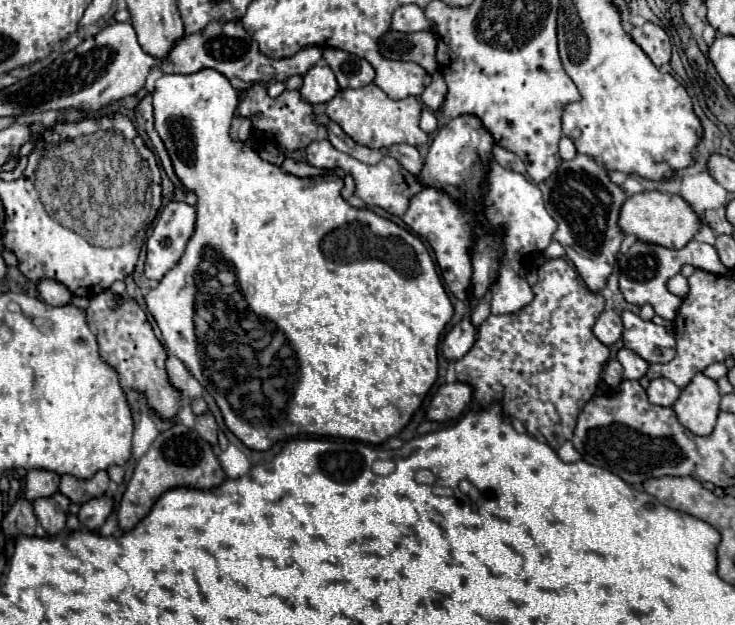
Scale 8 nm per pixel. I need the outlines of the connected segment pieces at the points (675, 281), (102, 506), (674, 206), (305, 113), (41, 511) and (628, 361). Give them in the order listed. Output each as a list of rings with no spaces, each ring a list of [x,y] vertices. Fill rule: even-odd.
[[[676,274],[674,278],[670,278],[668,282],[668,290],[680,298],[684,298],[688,294],[688,280],[682,274]]]
[[[104,494],[104,496],[98,496],[98,498],[84,502],[78,512],[78,518],[84,528],[96,530],[106,522],[110,512],[112,512],[112,498],[108,494]]]
[[[650,190],[650,192],[634,194],[624,202],[618,226],[626,234],[634,234],[638,240],[644,240],[644,242],[660,244],[666,248],[684,248],[700,230],[702,216],[682,196]]]
[[[256,84],[256,86],[252,86],[246,92],[246,96],[240,102],[236,114],[246,116],[246,118],[252,120],[252,128],[254,128],[254,132],[256,132],[258,138],[272,138],[272,142],[280,144],[286,150],[306,148],[314,138],[326,138],[328,136],[324,126],[318,126],[318,124],[312,122],[314,108],[312,108],[312,104],[308,104],[308,102],[304,102],[300,98],[300,92],[298,90],[284,90],[278,98],[270,98],[266,94],[266,88],[260,86],[260,84]],[[254,112],[262,112],[262,118],[254,120],[252,118]]]
[[[56,492],[56,496],[44,496],[40,500],[34,500],[34,512],[38,520],[42,522],[46,534],[62,534],[66,528],[66,514],[70,508],[70,498],[62,492]]]
[[[620,348],[616,358],[618,358],[620,364],[624,366],[624,378],[626,378],[626,380],[640,380],[640,378],[646,374],[648,362],[642,360],[640,356],[636,356],[636,352],[632,352],[632,350],[628,350],[628,348]]]

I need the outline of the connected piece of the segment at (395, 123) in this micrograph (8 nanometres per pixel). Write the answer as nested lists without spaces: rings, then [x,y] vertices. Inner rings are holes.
[[[368,84],[362,88],[346,88],[340,90],[330,102],[326,102],[326,114],[334,120],[356,144],[378,150],[394,144],[424,144],[428,142],[428,134],[418,126],[420,120],[420,100],[416,96],[408,96],[402,100],[388,98],[376,84]]]

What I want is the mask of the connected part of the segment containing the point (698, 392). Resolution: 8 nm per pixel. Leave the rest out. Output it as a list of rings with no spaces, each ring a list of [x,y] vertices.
[[[698,372],[688,388],[682,388],[680,398],[672,408],[684,428],[696,436],[708,436],[716,426],[718,406],[718,384],[704,372]]]

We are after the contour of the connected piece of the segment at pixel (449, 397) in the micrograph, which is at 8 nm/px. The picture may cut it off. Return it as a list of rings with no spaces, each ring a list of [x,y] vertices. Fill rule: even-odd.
[[[460,382],[444,384],[438,390],[438,394],[432,398],[426,416],[438,422],[458,420],[464,408],[470,404],[470,400],[472,400],[472,388],[468,388],[468,384],[460,384]]]

